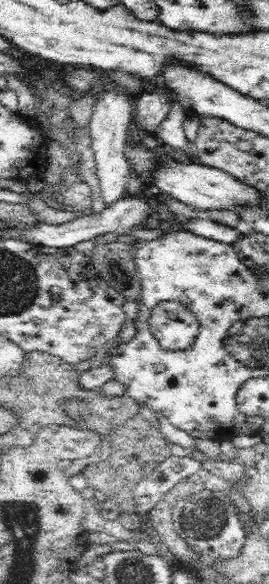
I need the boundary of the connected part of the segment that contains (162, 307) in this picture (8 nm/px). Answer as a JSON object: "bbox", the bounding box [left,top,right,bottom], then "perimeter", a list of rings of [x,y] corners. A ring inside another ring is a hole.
{"bbox":[149,302,198,350],"perimeter":[[[160,302],[149,317],[149,329],[158,343],[167,350],[186,349],[198,335],[198,320],[184,304]]]}

